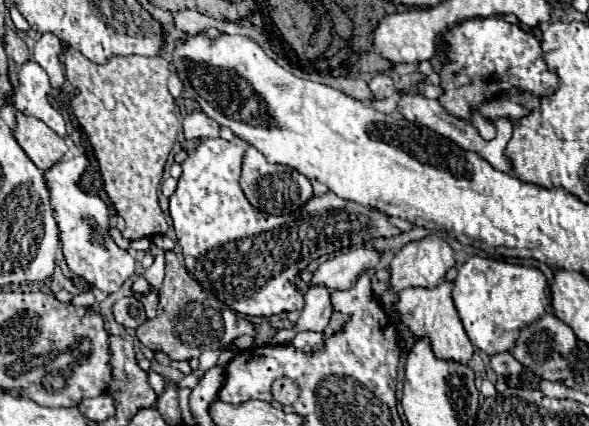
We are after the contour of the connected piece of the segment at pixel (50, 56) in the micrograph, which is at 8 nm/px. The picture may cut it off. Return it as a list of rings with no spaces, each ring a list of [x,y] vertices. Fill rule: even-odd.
[[[43,33],[41,39],[35,43],[33,59],[47,71],[47,75],[51,79],[51,87],[61,87],[65,81],[63,67],[61,67],[63,53],[65,53],[65,47],[55,35]]]

